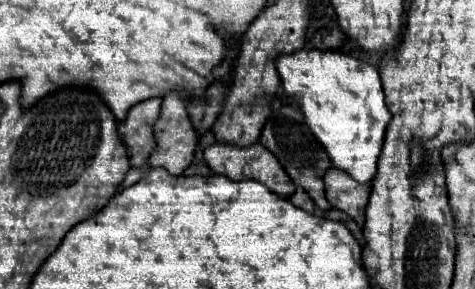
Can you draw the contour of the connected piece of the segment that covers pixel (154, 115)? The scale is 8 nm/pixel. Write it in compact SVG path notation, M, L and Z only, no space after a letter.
M150 98L146 102L136 104L130 108L124 122L118 122L120 138L130 152L130 166L142 168L148 160L150 152L154 150L154 134L152 126L160 116L160 98Z

